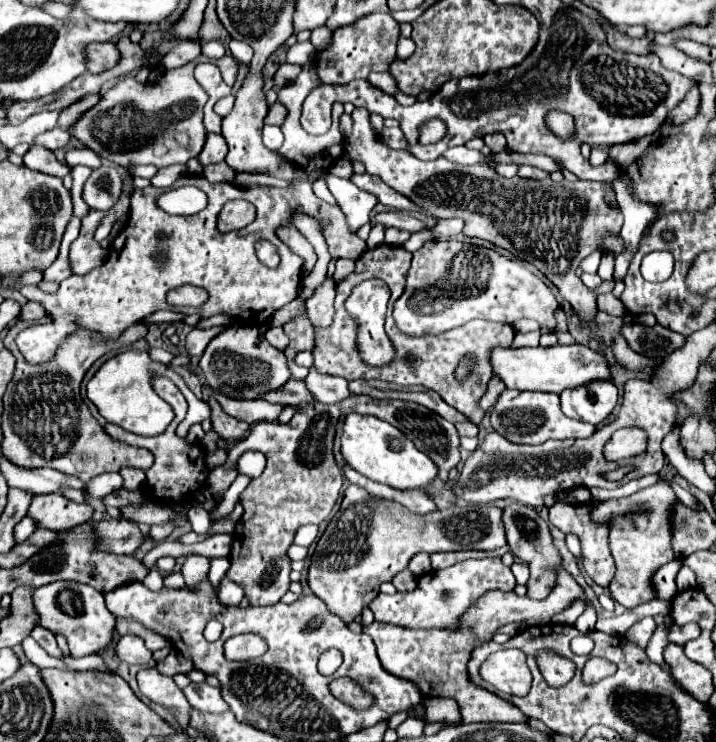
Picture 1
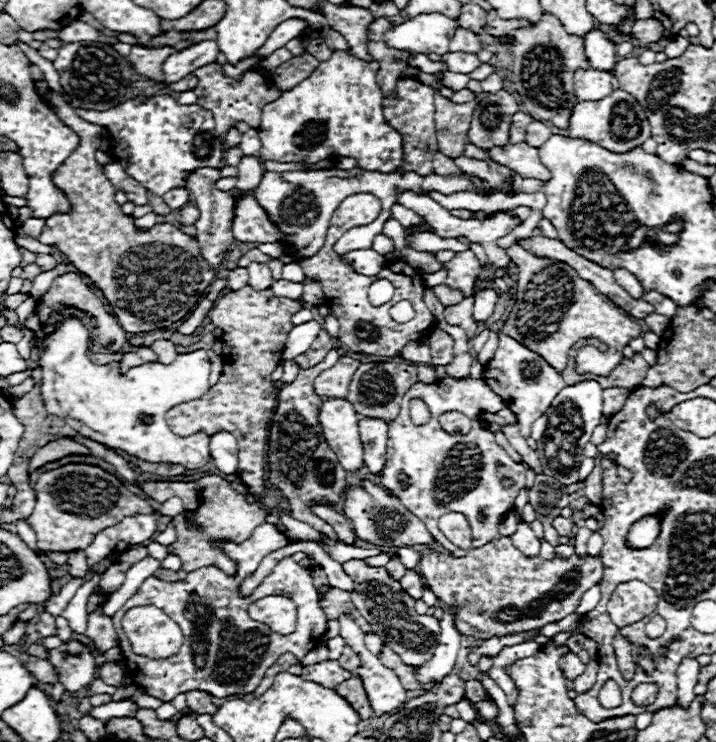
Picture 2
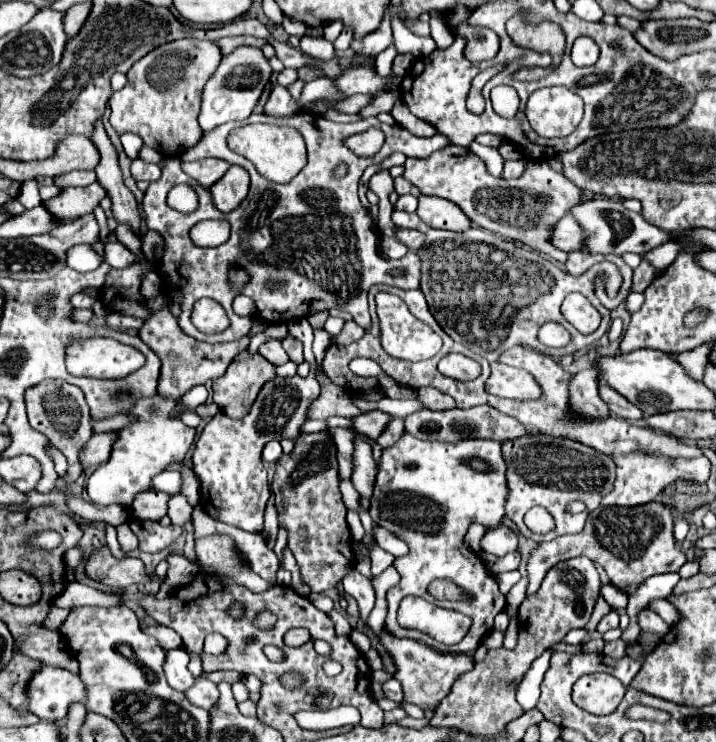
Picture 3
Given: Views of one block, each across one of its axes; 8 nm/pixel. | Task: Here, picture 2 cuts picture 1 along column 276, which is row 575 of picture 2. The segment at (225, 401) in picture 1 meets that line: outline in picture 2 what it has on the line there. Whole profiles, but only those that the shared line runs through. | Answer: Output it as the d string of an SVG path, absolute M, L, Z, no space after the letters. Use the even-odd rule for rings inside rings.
M406 570L406 574L400 578L400 584L404 592L408 592L414 600L422 598L422 584L420 584L420 574L416 570Z

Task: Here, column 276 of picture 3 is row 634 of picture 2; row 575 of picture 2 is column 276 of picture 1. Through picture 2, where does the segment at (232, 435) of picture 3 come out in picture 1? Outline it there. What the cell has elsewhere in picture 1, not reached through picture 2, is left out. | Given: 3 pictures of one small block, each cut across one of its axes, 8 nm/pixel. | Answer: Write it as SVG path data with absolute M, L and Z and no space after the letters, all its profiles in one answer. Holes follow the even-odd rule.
M236 322L214 336L198 366L202 368L206 382L216 388L216 392L230 398L258 398L262 392L280 388L290 378L286 356L262 338L258 326L250 322Z

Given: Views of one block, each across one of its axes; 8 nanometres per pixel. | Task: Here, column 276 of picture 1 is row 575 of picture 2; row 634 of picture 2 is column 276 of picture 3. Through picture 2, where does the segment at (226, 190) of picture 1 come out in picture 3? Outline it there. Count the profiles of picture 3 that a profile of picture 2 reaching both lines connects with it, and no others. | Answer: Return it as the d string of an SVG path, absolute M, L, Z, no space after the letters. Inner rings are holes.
M298 112L288 118L272 118L266 114L252 114L248 122L296 122L296 130L304 136L306 150L308 150L308 164L302 168L302 172L290 180L288 184L274 184L266 178L262 178L254 164L248 162L244 156L234 154L226 146L226 136L230 134L232 128L240 126L240 122L226 122L202 136L202 140L186 150L181 156L181 161L190 162L202 160L202 158L220 158L226 160L228 164L242 166L250 178L252 178L252 188L246 200L234 210L234 212L220 212L214 208L208 190L204 190L196 180L186 176L180 168L178 158L170 158L166 166L162 168L162 176L152 182L144 194L142 202L142 212L146 226L150 230L156 230L164 236L166 248L162 256L162 264L166 274L170 276L170 266L176 266L176 272L184 276L186 282L174 282L168 284L168 290L180 288L184 292L184 302L182 302L182 314L180 314L180 328L202 342L230 342L238 340L250 330L250 320L252 318L242 318L236 316L232 310L232 300L234 300L234 290L226 282L226 268L232 264L244 264L246 270L250 272L250 282L244 286L242 294L250 296L258 308L256 316L264 318L268 322L290 322L292 318L302 318L308 316L310 312L316 310L316 304L320 302L320 310L330 310L330 308L342 308L344 312L350 312L354 316L354 322L360 324L364 330L370 328L370 312L368 312L368 290L374 284L388 284L388 286L398 286L402 290L412 290L420 286L420 260L418 254L408 252L400 260L388 260L380 256L380 236L374 226L374 218L364 210L360 204L358 196L358 184L364 174L364 170L376 162L386 160L394 152L402 152L406 156L414 158L426 158L436 150L442 150L448 146L448 138L442 134L434 134L430 138L418 138L410 134L406 128L400 126L386 126L378 122L378 118L366 118L358 120L358 124L334 124L324 120L324 117L315 115L322 120L322 127L314 126L314 114L310 112ZM323 118L323 119L322 119ZM324 120L324 121L323 121ZM324 122L324 123L323 123ZM368 128L380 128L386 134L386 142L382 150L372 156L372 158L358 158L354 152L350 152L342 140L356 134L364 132ZM338 164L346 166L346 176L336 178L334 170ZM176 184L188 184L194 188L198 194L198 208L190 214L178 212L168 206L166 196ZM200 220L228 220L232 230L230 238L216 246L216 248L200 248L190 240L190 228L200 222ZM392 268L404 268L406 276L404 278L392 278L388 276L388 270ZM266 282L278 282L280 286L268 288ZM208 296L214 298L216 302L222 304L230 318L230 328L220 332L220 334L202 334L198 332L192 322L192 306L198 298ZM276 312L276 316L274 316Z

